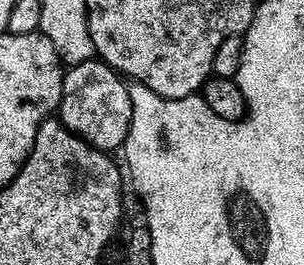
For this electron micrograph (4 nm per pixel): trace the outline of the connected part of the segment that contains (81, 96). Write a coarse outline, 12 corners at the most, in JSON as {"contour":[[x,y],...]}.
{"contour":[[101,60],[63,74],[57,119],[93,147],[122,150],[128,82]]}

